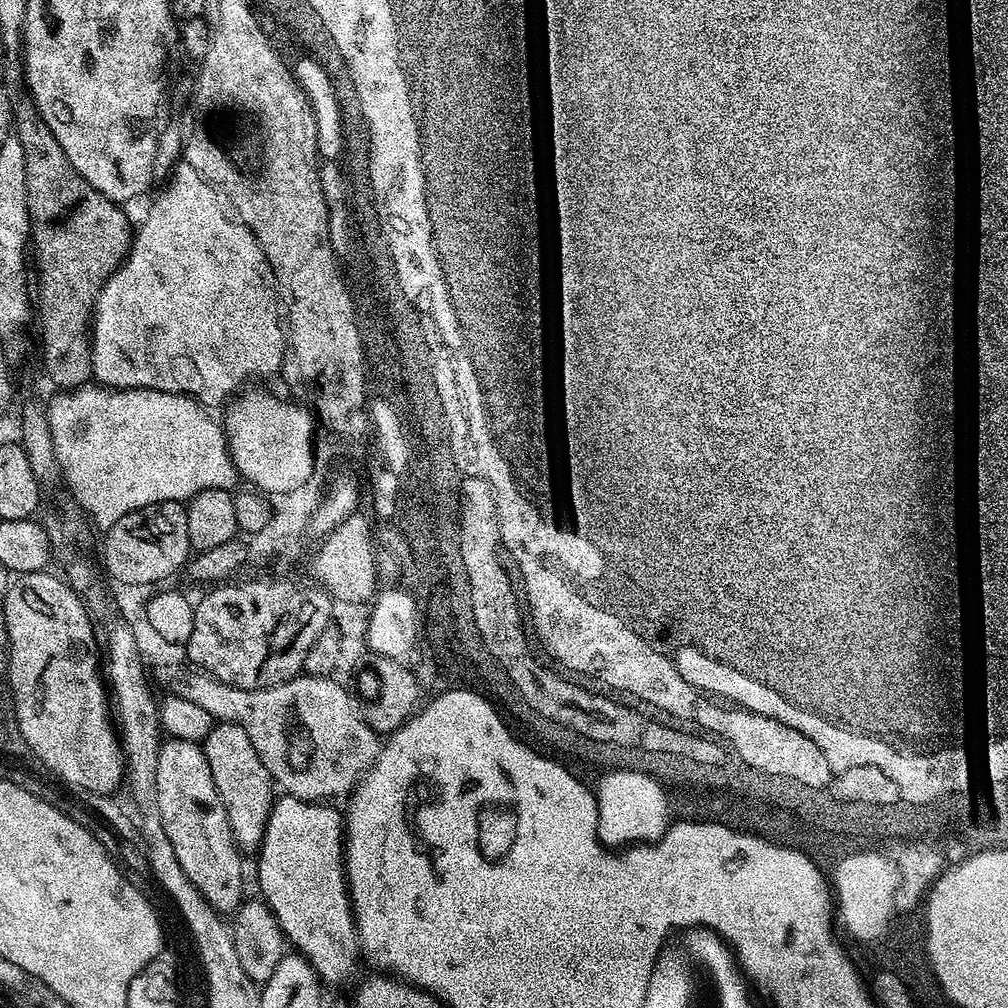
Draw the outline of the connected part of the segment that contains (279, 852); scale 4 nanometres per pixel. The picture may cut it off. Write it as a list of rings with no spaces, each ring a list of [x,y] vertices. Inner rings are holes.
[[[284,794],[273,803],[272,812],[268,816],[266,822],[266,830],[264,837],[258,849],[258,857],[260,861],[256,864],[256,880],[260,883],[259,895],[262,897],[268,909],[274,914],[274,918],[278,918],[278,926],[284,931],[284,939],[289,945],[292,944],[299,955],[304,956],[309,962],[317,976],[325,985],[336,984],[339,980],[344,980],[356,968],[356,956],[361,955],[360,942],[356,938],[356,917],[352,914],[352,898],[348,894],[348,882],[344,875],[344,838],[346,835],[346,820],[336,808],[331,808],[333,805],[328,802],[313,802],[310,800],[299,800],[293,796]]]

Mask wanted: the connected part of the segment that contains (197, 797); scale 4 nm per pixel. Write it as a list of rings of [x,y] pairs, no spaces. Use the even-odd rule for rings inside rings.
[[[168,738],[161,743],[157,768],[157,806],[162,820],[162,829],[174,848],[174,856],[182,866],[183,873],[201,892],[202,898],[219,914],[232,914],[245,899],[244,864],[242,853],[236,847],[222,798],[214,786],[214,777],[210,774],[210,762],[206,762],[203,747],[194,741]]]

